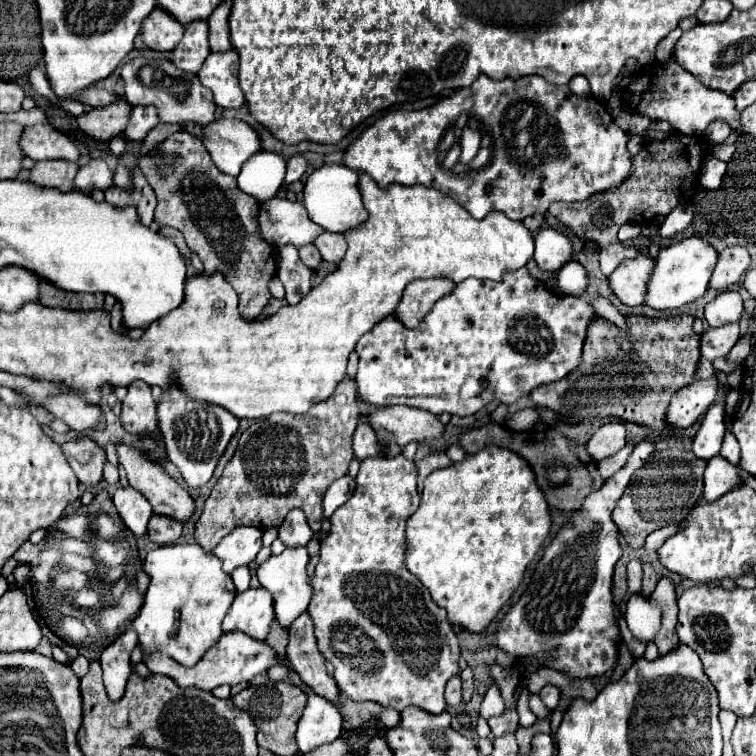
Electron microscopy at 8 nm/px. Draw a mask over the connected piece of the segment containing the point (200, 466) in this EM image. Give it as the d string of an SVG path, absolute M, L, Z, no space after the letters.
M171 381L171 391L165 391L157 401L157 419L159 429L165 437L169 461L181 469L183 479L189 487L203 487L213 477L221 455L239 429L239 417L219 405L183 395L175 381Z

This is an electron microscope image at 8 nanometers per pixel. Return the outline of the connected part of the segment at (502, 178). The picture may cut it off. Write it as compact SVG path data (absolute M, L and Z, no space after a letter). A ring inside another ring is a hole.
M479 75L471 87L459 89L427 109L391 111L377 119L345 149L343 165L357 173L367 173L379 187L391 183L433 187L455 199L475 219L485 219L487 213L501 211L509 219L523 221L529 215L545 213L553 201L577 203L595 193L617 189L633 173L633 157L627 151L627 141L629 133L615 125L605 103L593 95L577 97L567 85L559 87L547 83L537 75L517 81L493 81ZM519 97L539 105L547 113L551 123L555 123L557 145L567 151L567 155L561 157L547 157L533 171L523 171L518 161L511 160L503 137L503 119L511 105L519 105ZM459 117L477 117L491 135L495 135L491 163L479 171L451 173L443 167L445 149L441 149L441 143Z

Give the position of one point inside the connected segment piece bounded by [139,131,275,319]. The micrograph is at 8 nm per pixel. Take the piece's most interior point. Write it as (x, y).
(217, 220)

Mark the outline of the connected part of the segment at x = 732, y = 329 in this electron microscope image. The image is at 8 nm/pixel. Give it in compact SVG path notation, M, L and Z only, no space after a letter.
M727 323L717 329L707 329L701 335L701 355L709 361L723 357L739 339L739 323Z

